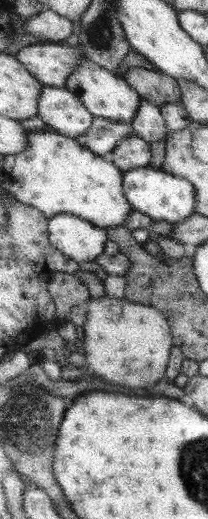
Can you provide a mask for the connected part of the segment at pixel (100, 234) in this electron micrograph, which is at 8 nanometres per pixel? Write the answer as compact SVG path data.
M59 214L49 219L53 245L80 264L96 261L105 252L107 229L73 214Z

